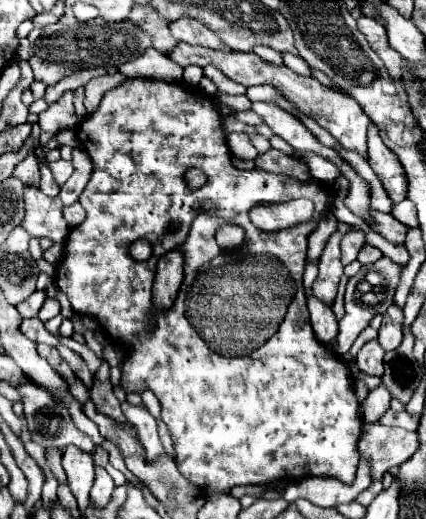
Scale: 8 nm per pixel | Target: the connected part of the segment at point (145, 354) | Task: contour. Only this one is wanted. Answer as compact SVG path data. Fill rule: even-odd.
M126 79L120 87L108 91L100 103L100 107L88 115L80 125L78 125L78 139L82 149L86 149L86 153L92 159L94 171L90 175L90 181L84 189L84 193L80 195L80 203L86 209L86 221L80 223L78 227L74 227L68 235L68 249L64 249L64 257L62 261L56 263L56 273L54 273L54 283L58 285L58 289L68 297L68 301L72 303L74 311L80 315L90 315L96 317L96 321L100 323L100 327L110 335L112 341L120 343L124 349L128 349L128 357L121 367L120 386L129 393L139 393L149 390L158 397L160 407L162 407L162 421L168 425L170 437L174 441L174 451L176 451L176 465L180 469L180 473L192 483L198 485L204 491L216 491L216 493L230 493L232 487L236 485L260 485L260 483L272 483L272 481L286 481L286 479L302 479L302 477L336 477L344 483L354 481L356 477L356 469L358 469L358 461L360 461L360 453L358 453L358 439L362 433L362 419L360 419L360 403L354 395L354 387L350 385L350 371L346 367L346 363L336 357L326 345L322 345L314 335L312 335L312 327L310 327L310 319L308 319L308 309L306 309L306 295L304 295L304 287L302 287L302 273L304 273L304 265L306 265L306 249L308 249L308 235L316 229L322 213L326 213L330 209L332 197L334 193L326 193L326 189L322 185L318 185L318 181L312 183L300 183L298 179L286 177L286 175L274 175L262 169L252 169L252 171L240 171L232 165L232 153L226 145L226 133L222 129L222 115L218 111L218 107L214 105L212 97L208 93L204 93L200 87L188 87L188 85L180 85L180 83L168 83L168 81L160 81L160 79ZM188 167L200 167L206 177L208 183L200 189L188 189L186 181L184 181L184 173ZM298 197L310 197L314 201L314 217L308 223L300 223L294 225L290 229L280 229L280 231L258 231L252 227L248 211L252 205L258 203L284 203L290 199L298 199ZM198 213L216 213L218 217L222 217L226 223L236 223L240 227L246 229L246 239L248 245L244 247L244 253L272 253L274 257L278 257L278 261L286 261L286 269L290 269L290 273L294 273L294 281L298 281L298 293L294 293L294 301L290 301L290 305L286 305L286 319L282 321L282 325L278 325L278 333L274 333L274 337L270 337L270 341L266 341L264 337L254 337L254 339L244 339L248 333L248 323L242 321L242 269L238 269L240 263L236 265L220 265L220 267L208 267L204 271L198 273L198 277L186 287L184 291L184 299L182 299L182 291L178 301L174 301L172 309L160 313L160 315L150 315L152 309L152 301L150 301L150 289L152 289L152 281L154 281L154 269L156 269L156 261L160 257L160 253L166 253L168 249L156 251L154 257L150 257L148 261L134 261L128 255L128 245L132 241L136 241L138 231L182 231L182 237L188 235L186 229L190 227L190 223L194 221L194 217Z

